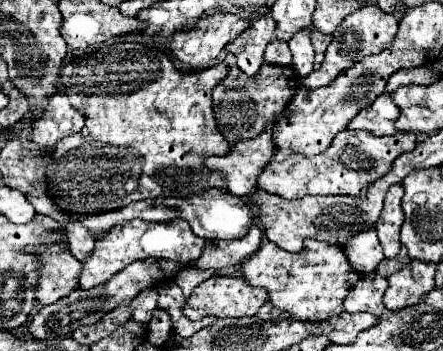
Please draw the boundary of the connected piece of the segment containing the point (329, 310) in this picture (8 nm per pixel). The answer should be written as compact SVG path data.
M264 242L244 264L242 276L248 278L252 286L268 290L270 302L288 312L290 318L326 322L342 314L342 302L348 290L360 280L360 274L350 266L340 246L330 246L328 242L306 242L306 250L292 254L272 242Z

